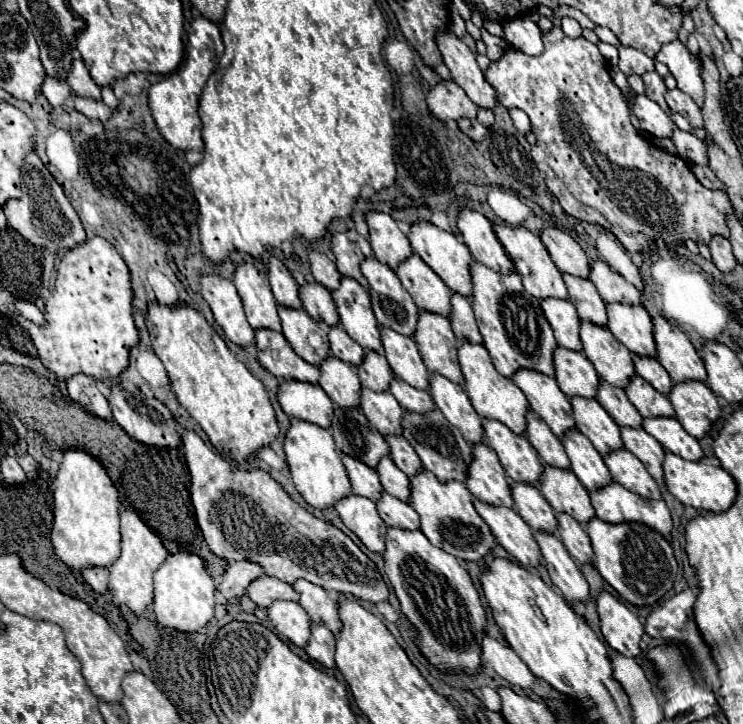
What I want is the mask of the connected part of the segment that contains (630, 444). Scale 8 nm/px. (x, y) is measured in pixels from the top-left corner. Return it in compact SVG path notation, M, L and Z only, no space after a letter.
M622 427L622 441L624 441L624 447L634 453L642 463L644 467L648 469L648 473L660 481L664 479L664 469L662 469L662 463L664 463L664 455L666 451L662 449L662 445L652 437L648 435L644 429L632 429L632 427Z

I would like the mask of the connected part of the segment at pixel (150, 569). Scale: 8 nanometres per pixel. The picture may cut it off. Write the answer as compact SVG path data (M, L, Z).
M124 511L120 515L120 533L122 533L122 555L120 559L110 567L110 591L112 591L112 603L116 607L126 605L134 615L142 615L142 611L152 603L154 597L154 585L152 575L164 563L168 551L164 549L162 541L150 531L150 527L134 513Z

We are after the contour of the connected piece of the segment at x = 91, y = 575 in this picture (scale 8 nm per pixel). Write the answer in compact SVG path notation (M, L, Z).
M92 567L92 569L84 569L82 571L84 581L100 595L104 595L108 591L108 569L106 567Z

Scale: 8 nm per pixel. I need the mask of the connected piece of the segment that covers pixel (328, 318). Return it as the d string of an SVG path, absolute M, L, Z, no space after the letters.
M306 283L304 287L300 287L300 299L302 299L306 313L314 321L324 323L328 327L334 327L340 323L340 315L336 311L336 303L332 295L320 283Z

